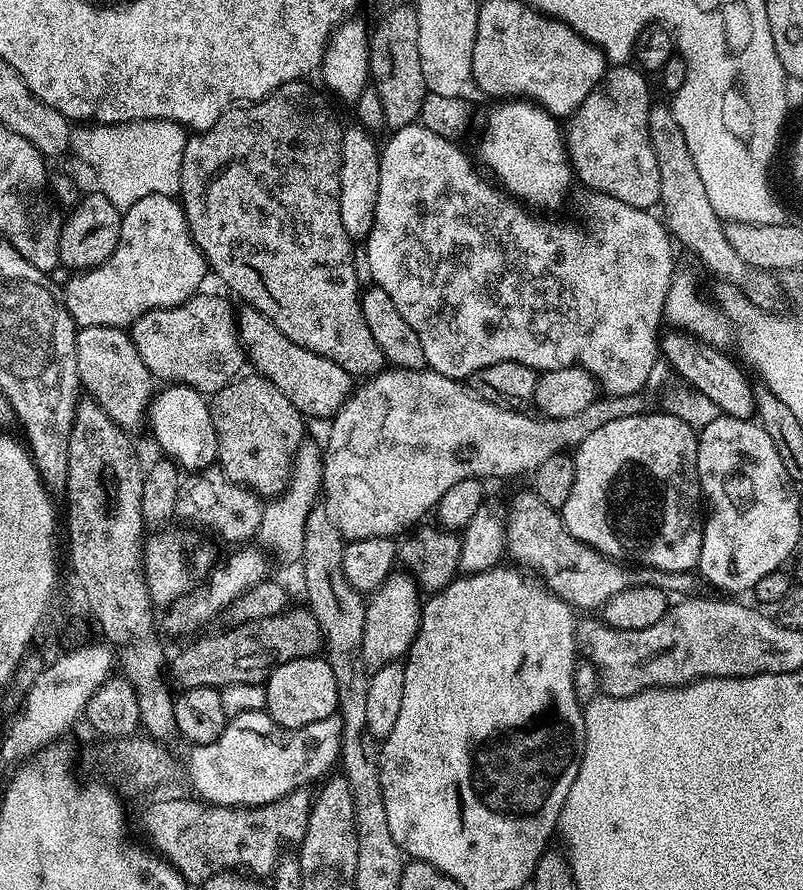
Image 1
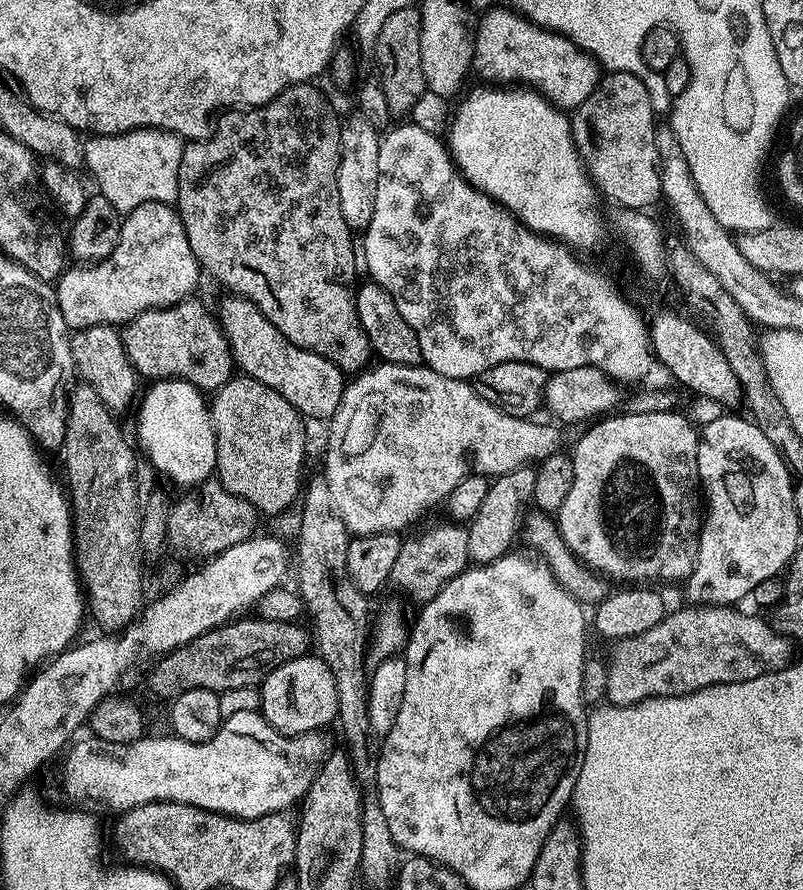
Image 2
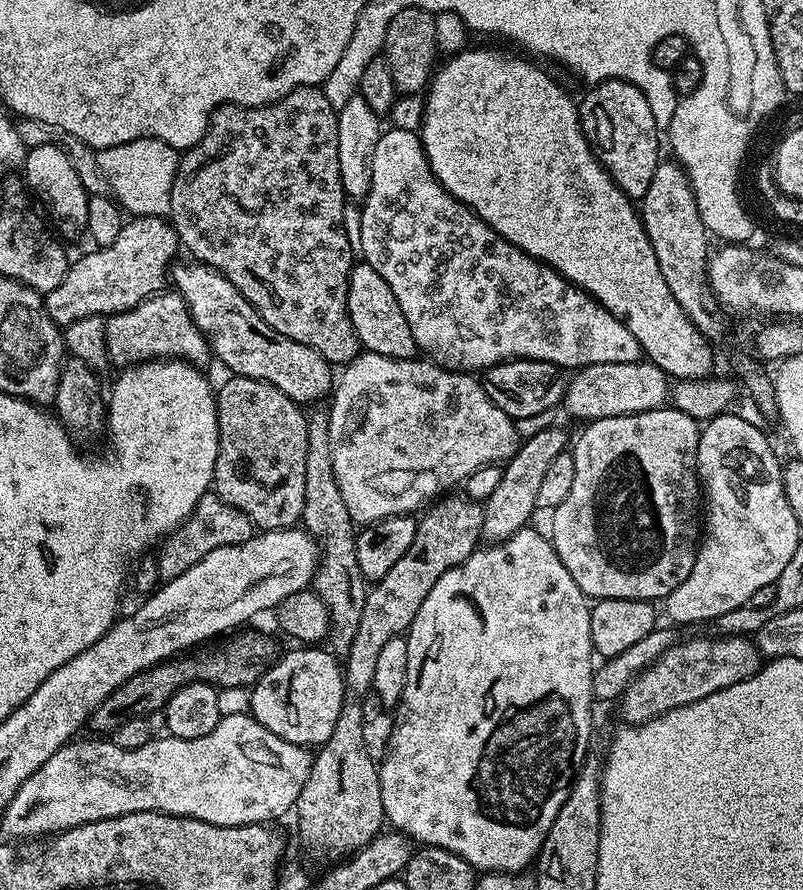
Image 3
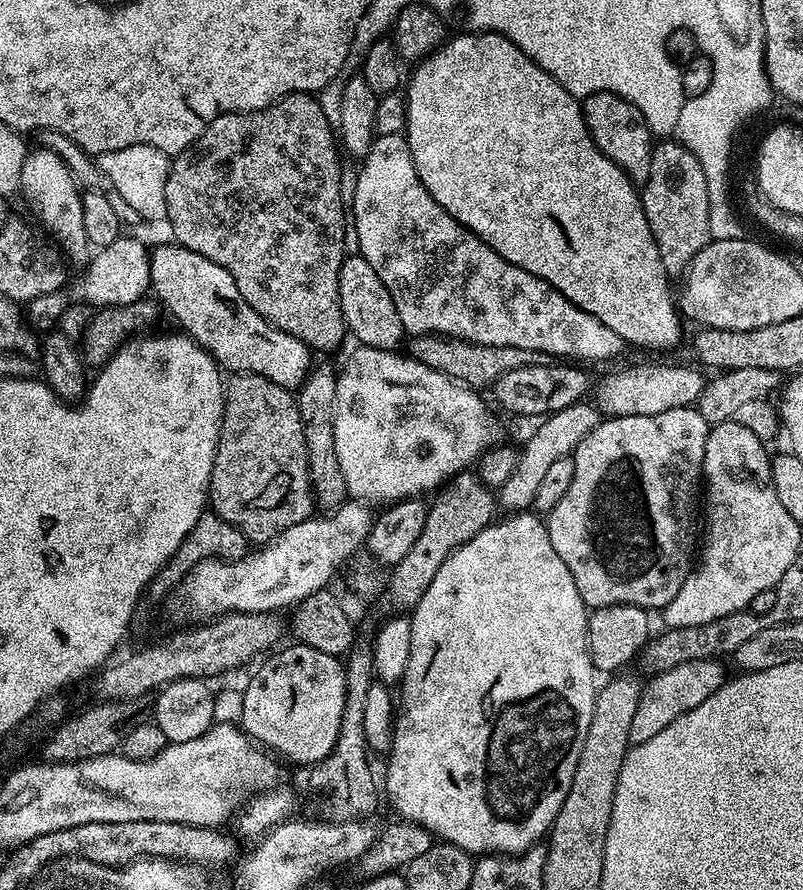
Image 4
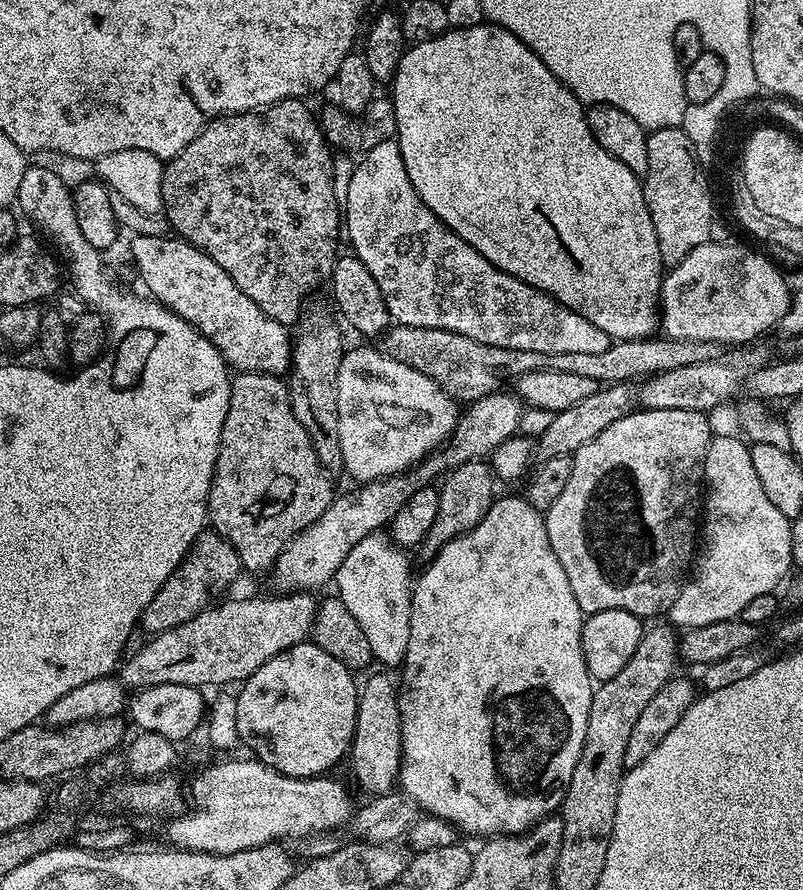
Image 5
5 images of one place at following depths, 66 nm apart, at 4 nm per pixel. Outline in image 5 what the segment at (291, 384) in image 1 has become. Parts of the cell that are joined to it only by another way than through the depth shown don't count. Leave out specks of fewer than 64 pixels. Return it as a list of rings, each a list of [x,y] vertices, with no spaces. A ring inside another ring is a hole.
[[[172,234],[132,236],[130,242],[132,260],[136,263],[136,272],[140,275],[141,282],[148,287],[147,295],[197,328],[220,351],[229,369],[236,372],[265,372],[267,376],[278,377],[283,377],[291,369],[293,337],[289,329],[270,319],[257,304],[250,302],[250,298],[242,294],[242,290],[238,290],[234,278],[230,278],[230,274],[226,274],[226,270],[222,270],[218,262],[214,262],[187,240],[181,240]]]

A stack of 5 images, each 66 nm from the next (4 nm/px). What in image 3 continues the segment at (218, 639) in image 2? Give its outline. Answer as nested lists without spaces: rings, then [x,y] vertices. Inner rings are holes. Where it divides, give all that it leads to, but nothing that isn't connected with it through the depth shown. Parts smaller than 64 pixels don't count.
[[[243,632],[236,634],[241,636],[233,635],[228,638],[233,640],[225,639],[225,644],[213,652],[204,652],[196,657],[184,654],[179,658],[166,660],[162,664],[139,672],[137,676],[118,686],[118,690],[114,690],[92,711],[90,728],[96,731],[93,733],[108,734],[113,731],[114,726],[123,725],[125,721],[136,717],[151,717],[151,712],[159,713],[178,689],[193,682],[211,684],[217,690],[248,688],[255,684],[261,674],[276,663],[278,651],[276,652],[276,644],[270,637],[263,636],[260,632]]]

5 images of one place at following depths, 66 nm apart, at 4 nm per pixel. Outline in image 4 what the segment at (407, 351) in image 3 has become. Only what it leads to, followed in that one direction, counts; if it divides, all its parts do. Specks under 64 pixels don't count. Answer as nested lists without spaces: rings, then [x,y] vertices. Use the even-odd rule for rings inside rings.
[[[345,255],[342,270],[338,274],[338,298],[342,306],[345,329],[350,333],[351,339],[353,336],[357,340],[357,345],[395,352],[401,347],[400,343],[405,343],[406,329],[402,326],[402,318],[398,318],[398,306],[394,306],[394,298],[390,298],[386,282],[378,278],[374,266],[370,266],[364,256]]]

